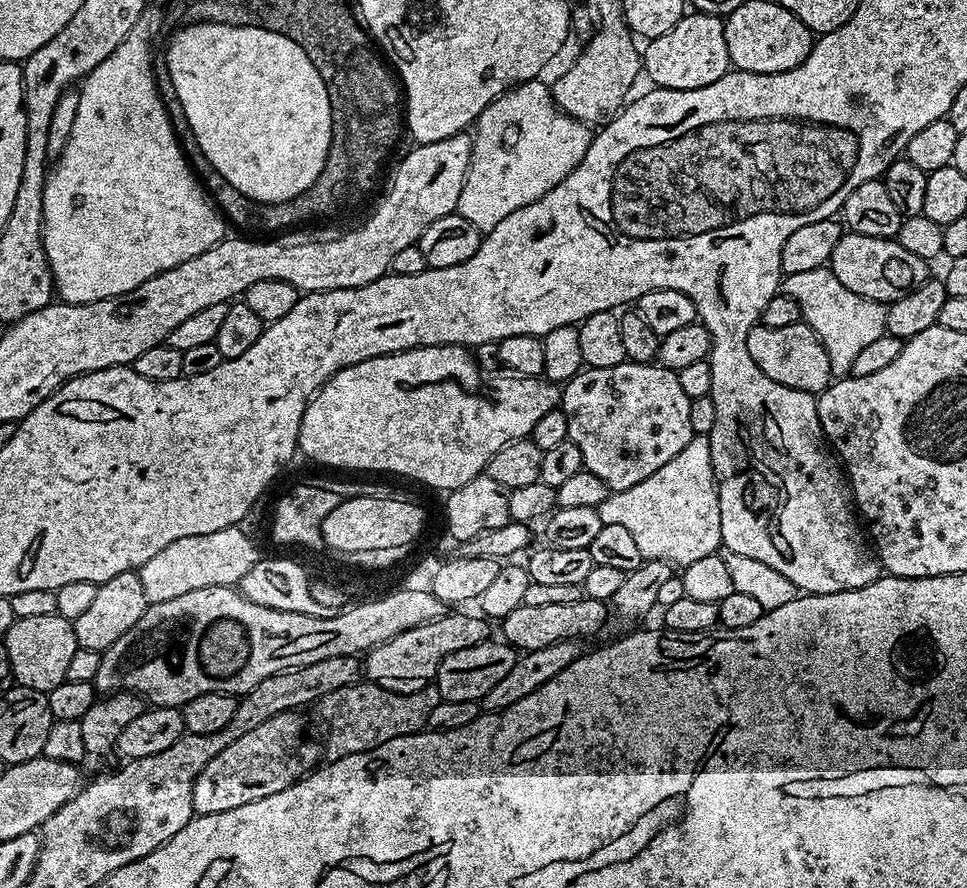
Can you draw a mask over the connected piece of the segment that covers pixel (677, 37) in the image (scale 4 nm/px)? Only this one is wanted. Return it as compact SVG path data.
M693 11L684 15L666 34L643 45L642 68L657 88L694 90L718 82L718 78L730 71L724 20L710 12Z

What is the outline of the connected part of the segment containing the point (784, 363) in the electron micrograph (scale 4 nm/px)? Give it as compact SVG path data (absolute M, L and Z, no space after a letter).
M759 323L750 330L750 334L746 338L746 346L750 350L750 358L754 358L758 370L762 370L762 374L766 374L766 378L774 378L774 382L782 382L782 386L819 394L833 383L830 358L826 354L824 343L816 337L812 327L806 323L782 326L778 330Z

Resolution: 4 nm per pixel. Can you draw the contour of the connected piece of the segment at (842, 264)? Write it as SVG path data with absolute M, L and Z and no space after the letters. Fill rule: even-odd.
M857 232L841 235L838 246L834 246L830 267L834 278L838 278L846 290L854 290L854 294L885 306L898 298L906 298L906 294L930 279L929 261L918 258L918 254L910 254L896 239L870 238Z

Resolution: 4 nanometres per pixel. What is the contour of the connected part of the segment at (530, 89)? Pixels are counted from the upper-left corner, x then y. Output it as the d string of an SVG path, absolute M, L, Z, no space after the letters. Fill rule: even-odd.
M543 79L527 80L508 89L476 119L472 161L458 198L458 211L486 234L502 218L542 198L582 162L594 132L581 120L565 116Z

